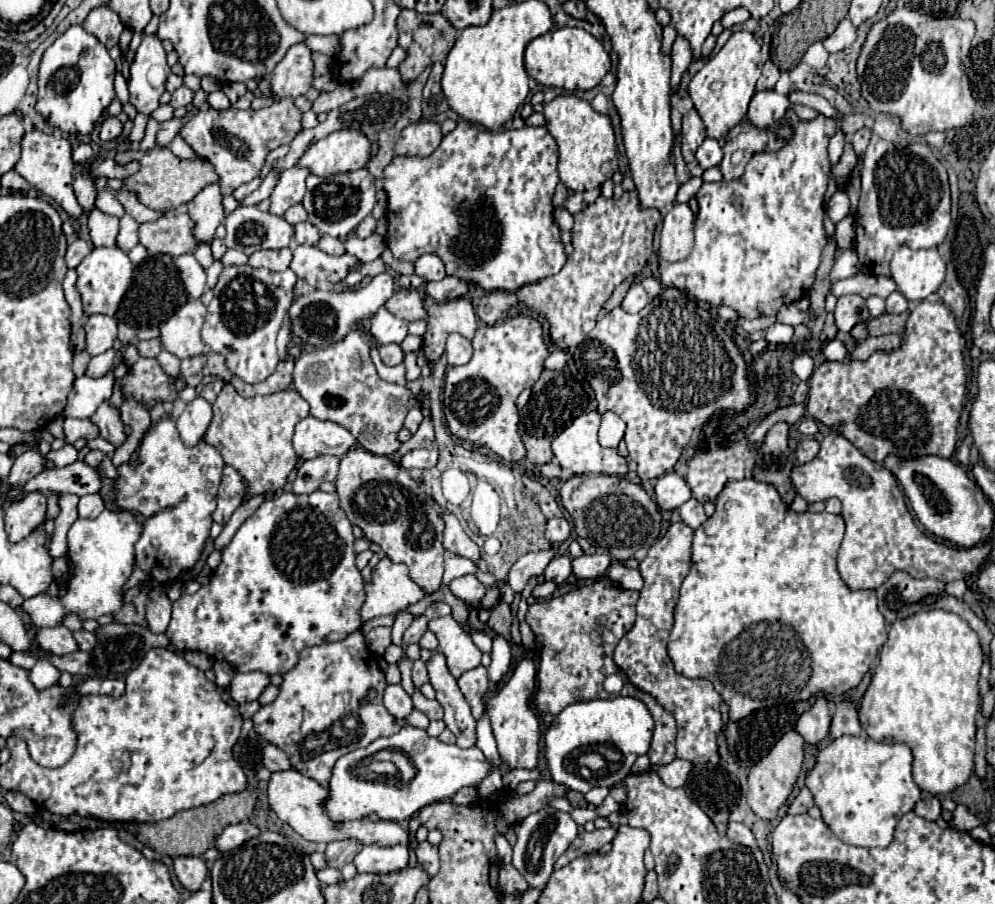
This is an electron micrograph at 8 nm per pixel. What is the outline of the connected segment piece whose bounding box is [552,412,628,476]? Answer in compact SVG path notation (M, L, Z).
M598 412L584 414L580 418L576 418L552 442L552 452L554 452L562 470L568 470L570 474L614 474L614 476L624 476L628 472L626 458L622 458L614 448L604 450L598 444L598 424L600 424L600 414Z

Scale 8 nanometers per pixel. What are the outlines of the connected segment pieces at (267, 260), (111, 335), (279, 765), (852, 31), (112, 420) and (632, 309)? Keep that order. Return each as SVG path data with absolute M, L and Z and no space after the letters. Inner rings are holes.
M282 248L282 250L260 250L254 254L254 268L268 268L272 272L282 272L290 266L292 262L292 250Z
M90 316L88 322L84 324L86 330L86 352L90 356L104 354L106 350L112 348L116 340L116 318L112 316Z
M272 744L264 748L264 758L262 758L262 762L264 762L264 766L266 766L270 772L290 770L290 768L292 768L288 756L286 756L280 748L276 748L276 746L272 746Z
M844 18L838 24L838 28L834 30L834 34L828 36L822 44L830 54L836 54L836 52L842 52L848 46L852 46L854 40L856 40L856 26L852 26L852 22L848 22L848 18Z
M104 400L98 410L92 414L90 418L98 430L100 430L100 436L110 440L114 446L120 446L124 440L126 440L126 434L124 434L124 424L120 420L120 414L118 410L112 406L110 400Z
M634 284L634 286L628 290L628 294L626 294L624 302L622 302L622 308L624 308L626 312L630 312L630 314L636 314L636 312L640 312L646 304L648 304L648 294L646 294L646 290L644 290L640 284Z

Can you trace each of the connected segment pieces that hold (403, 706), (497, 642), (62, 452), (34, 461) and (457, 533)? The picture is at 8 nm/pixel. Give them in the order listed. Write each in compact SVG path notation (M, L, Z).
M388 684L384 690L384 706L394 718L406 718L412 712L412 700L400 684Z
M496 636L494 638L494 648L492 648L492 664L488 668L488 676L490 676L490 682L498 684L510 670L510 660L512 660L512 654L510 654L510 644L506 642L504 636Z
M64 444L64 448L60 448L58 452L48 452L48 458L54 462L56 468L62 468L62 466L68 466L72 462L76 462L76 448L72 444Z
M26 450L24 454L20 454L20 456L14 458L12 472L4 480L4 484L10 484L10 486L24 484L26 480L30 480L36 474L40 474L42 470L46 470L46 462L48 462L48 458L42 456L40 450Z
M450 512L440 514L444 520L444 550L452 554L460 554L464 558L470 558L474 562L480 562L480 548L468 538L468 534L462 530L458 518Z

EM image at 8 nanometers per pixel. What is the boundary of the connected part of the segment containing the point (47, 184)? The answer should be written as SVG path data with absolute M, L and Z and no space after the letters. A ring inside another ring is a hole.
M30 130L30 132L24 134L24 138L22 138L22 156L16 164L16 172L20 176L24 176L42 194L54 198L56 204L60 204L74 220L78 220L84 214L84 210L76 202L76 196L74 196L74 190L72 190L72 166L74 166L72 148L70 148L70 142L66 138L58 140L54 136L42 134L38 130Z

